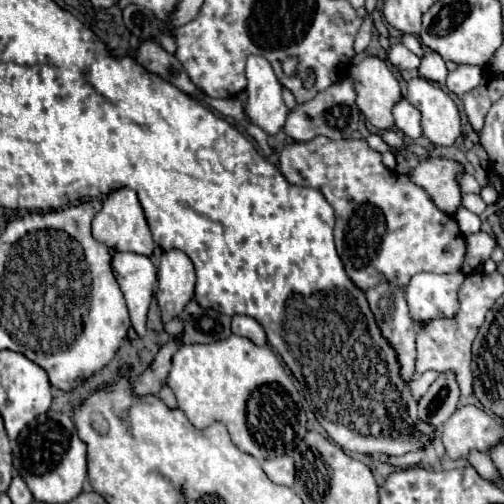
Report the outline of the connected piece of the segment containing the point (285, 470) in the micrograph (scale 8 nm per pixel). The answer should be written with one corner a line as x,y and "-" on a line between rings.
288,455
264,461
264,473
268,475
270,481
278,485
286,485
286,487
294,485
294,461

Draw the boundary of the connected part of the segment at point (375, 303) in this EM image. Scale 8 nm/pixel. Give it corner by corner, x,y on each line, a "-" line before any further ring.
382,281
376,287
372,287
370,291
366,291
366,299
368,299
370,311
374,313
374,319
376,319
378,327
380,327
382,337
396,351
396,357
398,357
398,363
400,363
400,377
402,377
402,381
404,383
410,383
412,381
412,375
414,375
414,359
416,359
416,345
414,345
416,325
410,319
404,291
400,287
396,287
396,285
392,285
392,283
388,283
388,281

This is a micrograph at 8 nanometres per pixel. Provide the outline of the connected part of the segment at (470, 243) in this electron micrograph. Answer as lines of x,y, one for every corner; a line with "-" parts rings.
484,231
468,235
466,237
466,257
464,257
464,263
462,263
460,271
464,275
482,273
482,267
490,259
496,245
498,245
496,239
488,233
484,233

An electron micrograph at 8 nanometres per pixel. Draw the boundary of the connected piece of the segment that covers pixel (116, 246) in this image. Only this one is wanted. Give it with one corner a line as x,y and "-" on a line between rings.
126,187
106,197
102,209
92,221
92,235
114,251
132,251
138,255
152,255
154,251
154,239
150,235
150,227
146,223
146,215
138,201
138,195

